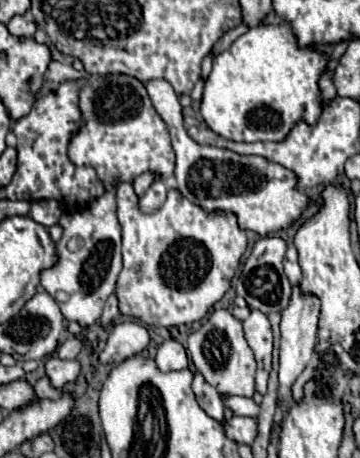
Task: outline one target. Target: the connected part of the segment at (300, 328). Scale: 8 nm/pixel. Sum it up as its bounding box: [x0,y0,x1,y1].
[279,285,321,403]

